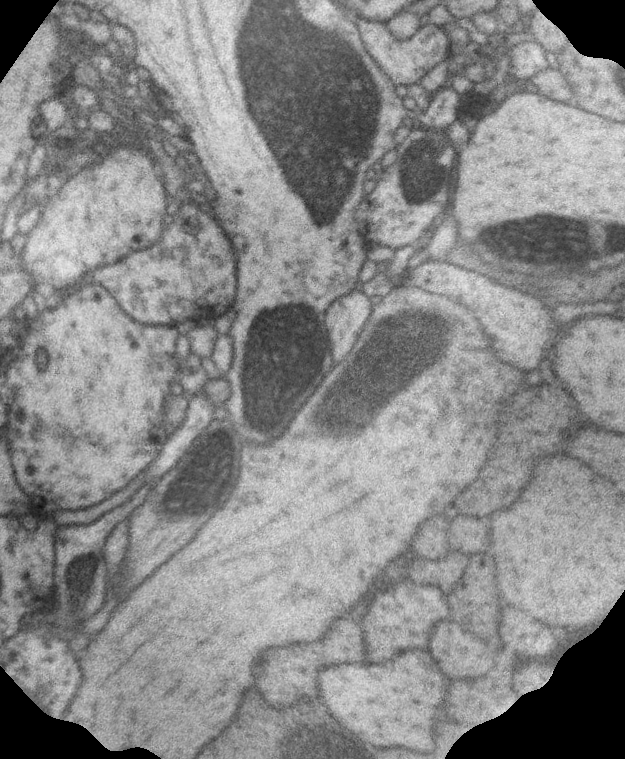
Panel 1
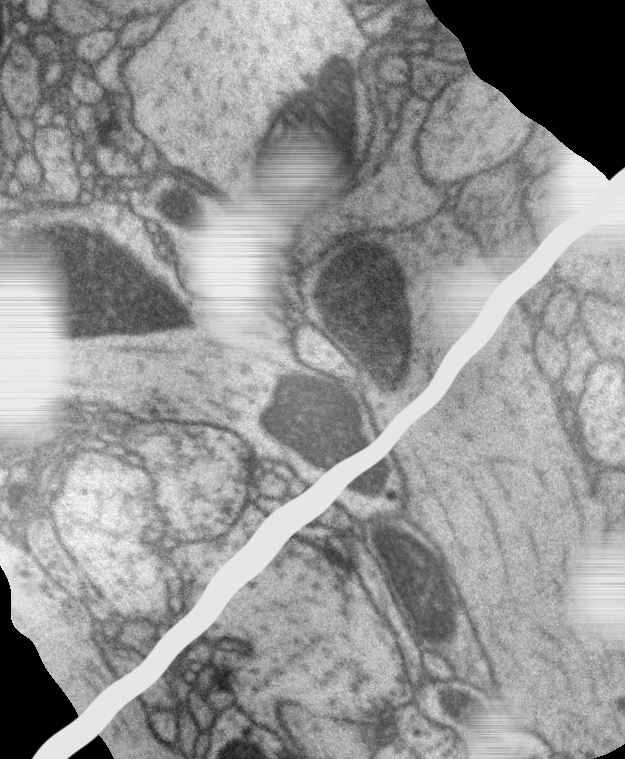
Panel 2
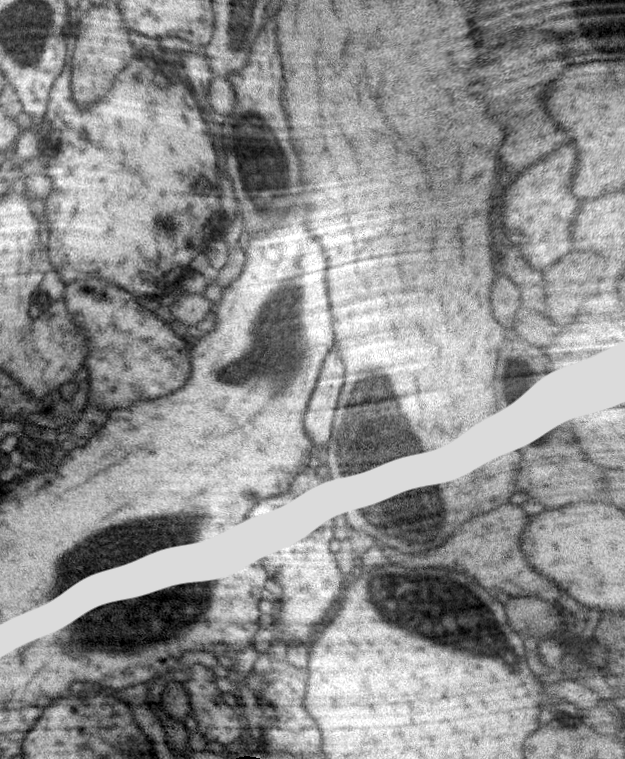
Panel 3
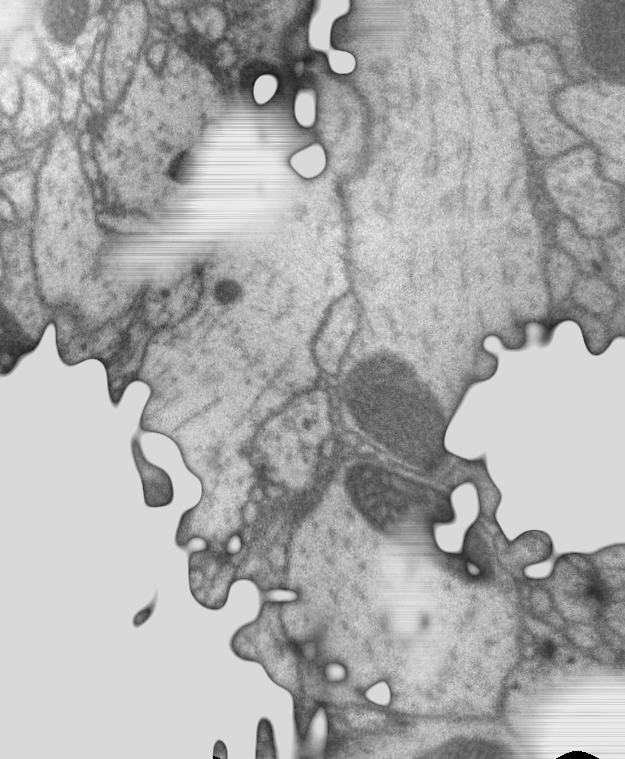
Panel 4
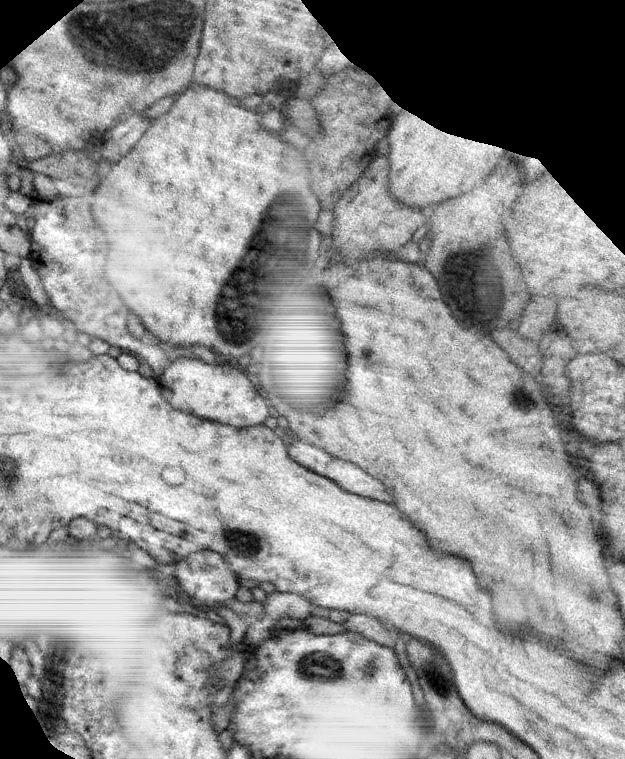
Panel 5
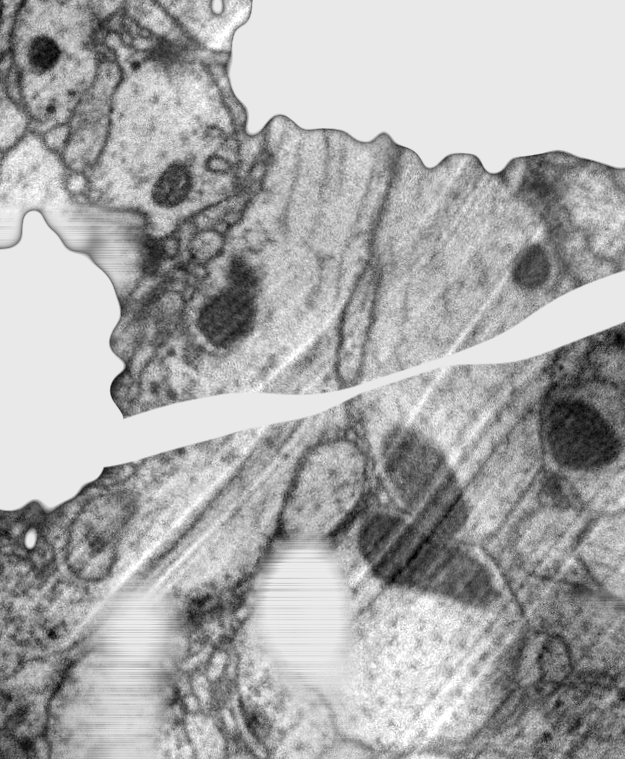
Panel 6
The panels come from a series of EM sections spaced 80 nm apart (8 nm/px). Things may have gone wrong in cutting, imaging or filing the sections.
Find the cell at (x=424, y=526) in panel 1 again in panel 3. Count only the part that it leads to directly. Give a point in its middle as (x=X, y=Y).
(x=503, y=300)

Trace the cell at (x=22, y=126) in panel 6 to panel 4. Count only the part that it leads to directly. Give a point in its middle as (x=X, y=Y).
(x=38, y=107)

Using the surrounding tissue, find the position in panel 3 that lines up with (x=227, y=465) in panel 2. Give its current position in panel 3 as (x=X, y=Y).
(x=158, y=352)

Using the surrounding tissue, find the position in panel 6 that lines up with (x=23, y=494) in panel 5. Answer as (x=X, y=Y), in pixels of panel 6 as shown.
(x=93, y=533)

